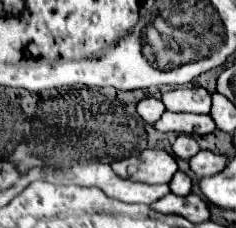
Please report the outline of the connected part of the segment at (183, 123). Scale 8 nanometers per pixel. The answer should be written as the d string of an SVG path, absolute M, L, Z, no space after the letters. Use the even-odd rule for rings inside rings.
M165 112L153 126L159 132L183 132L183 134L211 134L215 130L213 120L207 114L175 114L175 112Z

